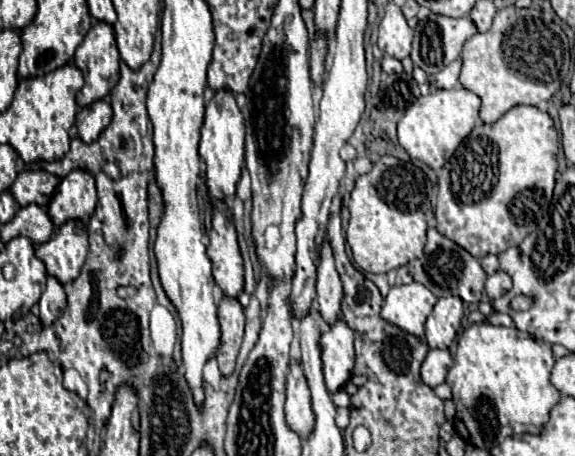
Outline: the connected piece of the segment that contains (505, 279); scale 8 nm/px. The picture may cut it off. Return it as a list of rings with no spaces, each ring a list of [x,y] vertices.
[[[499,270],[499,272],[491,274],[491,276],[487,276],[485,292],[487,292],[487,296],[489,296],[491,300],[501,298],[509,288],[511,288],[511,278],[509,278],[503,270]]]

